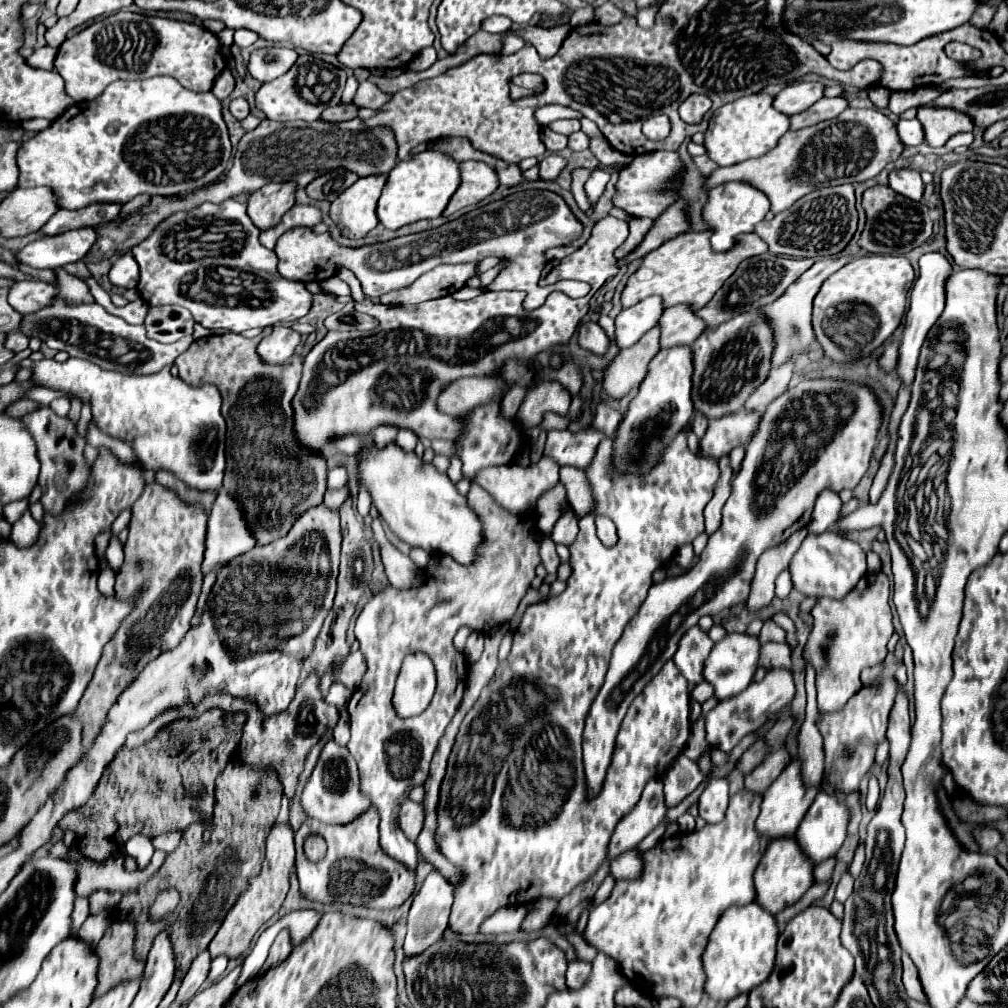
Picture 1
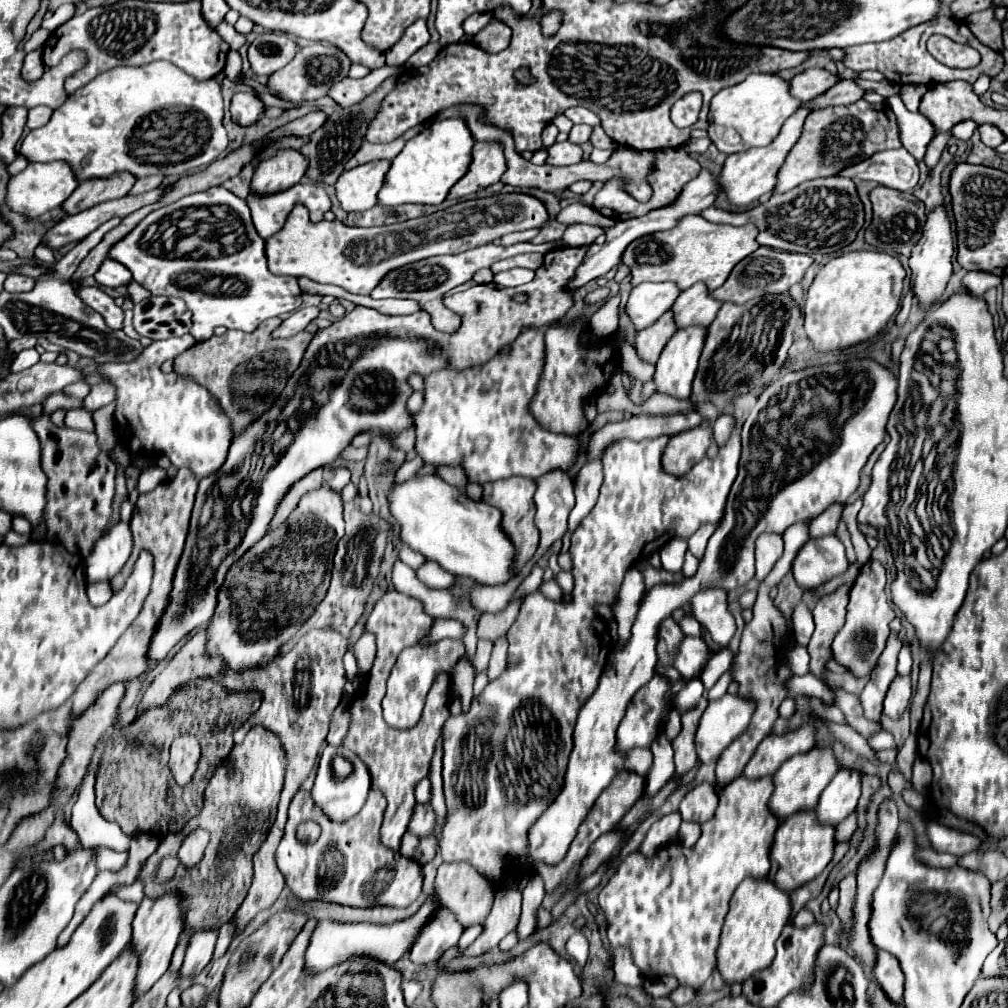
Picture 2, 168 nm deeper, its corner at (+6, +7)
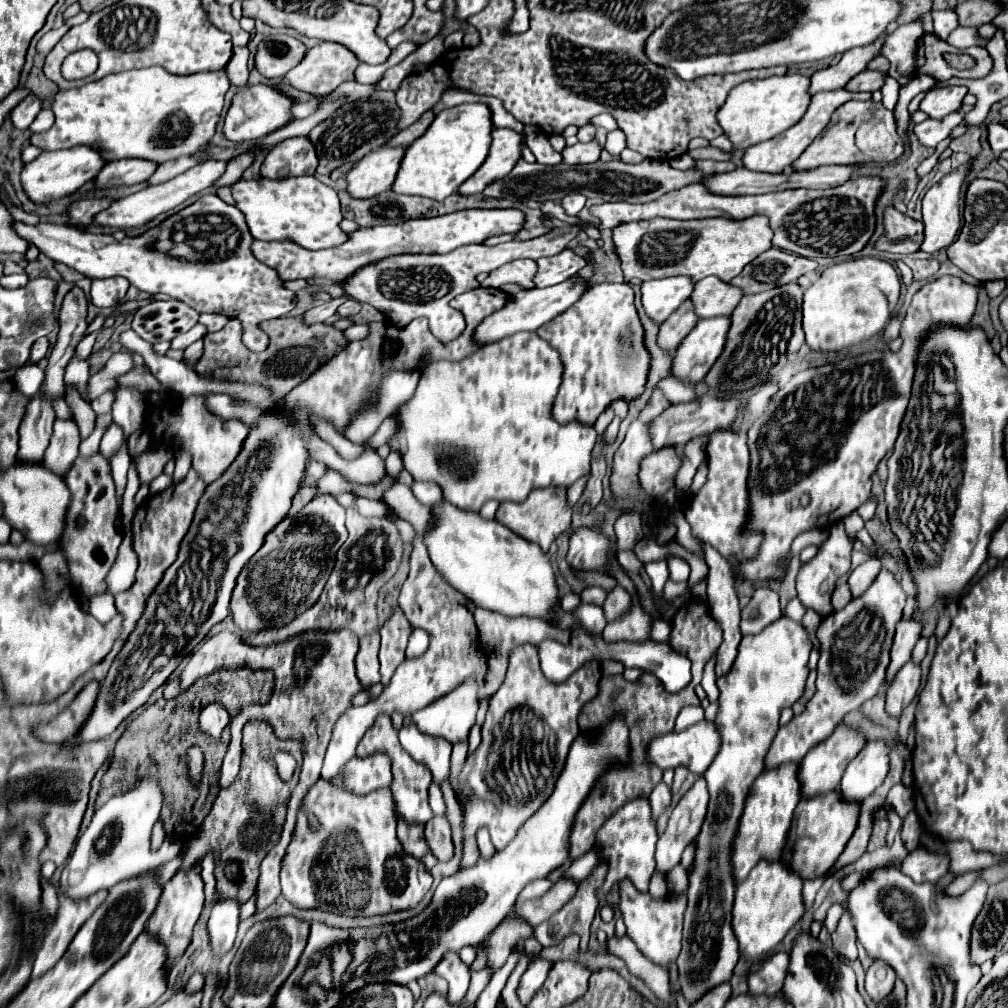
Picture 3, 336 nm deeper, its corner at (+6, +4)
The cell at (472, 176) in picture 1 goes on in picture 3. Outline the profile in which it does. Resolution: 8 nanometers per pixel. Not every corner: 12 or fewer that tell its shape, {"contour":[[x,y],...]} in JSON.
{"contour":[[515,130],[491,132],[481,168],[463,182],[459,194],[479,194],[505,178],[521,158]]}

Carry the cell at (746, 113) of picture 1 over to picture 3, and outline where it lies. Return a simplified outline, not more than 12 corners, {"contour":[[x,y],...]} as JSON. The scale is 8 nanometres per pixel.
{"contour":[[801,74],[747,80],[717,112],[733,150],[775,138],[809,106]]}

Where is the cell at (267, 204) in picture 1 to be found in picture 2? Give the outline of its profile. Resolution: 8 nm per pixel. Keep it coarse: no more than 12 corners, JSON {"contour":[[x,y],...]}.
{"contour":[[279,149],[259,161],[251,191],[283,191],[299,183],[307,157],[297,149]]}

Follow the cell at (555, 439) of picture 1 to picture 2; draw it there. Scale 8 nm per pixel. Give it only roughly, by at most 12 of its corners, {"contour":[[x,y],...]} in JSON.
{"contour":[[697,411],[641,413],[591,435],[591,461],[619,439],[677,435],[701,423]]}

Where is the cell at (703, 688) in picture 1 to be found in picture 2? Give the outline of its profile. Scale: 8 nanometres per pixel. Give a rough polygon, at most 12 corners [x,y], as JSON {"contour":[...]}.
{"contour":[[717,651],[701,675],[705,689],[731,667],[733,651]]}

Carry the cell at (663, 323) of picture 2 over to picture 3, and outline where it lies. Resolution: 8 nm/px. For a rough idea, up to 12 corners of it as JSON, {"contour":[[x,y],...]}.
{"contour":[[685,300],[661,326],[657,344],[673,352],[697,316]]}

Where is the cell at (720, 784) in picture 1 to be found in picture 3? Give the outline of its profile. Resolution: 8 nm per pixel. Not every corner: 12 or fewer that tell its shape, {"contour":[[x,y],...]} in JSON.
{"contour":[[699,778],[677,802],[657,842],[669,872],[699,834],[709,792]]}

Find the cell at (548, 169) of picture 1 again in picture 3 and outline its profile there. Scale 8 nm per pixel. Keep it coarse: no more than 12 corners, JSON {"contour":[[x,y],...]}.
{"contour":[[595,140],[565,146],[565,164],[591,164],[599,160],[601,146]]}

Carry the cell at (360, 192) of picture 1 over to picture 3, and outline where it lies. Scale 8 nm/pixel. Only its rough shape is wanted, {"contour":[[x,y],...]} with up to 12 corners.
{"contour":[[379,148],[345,176],[349,196],[391,188],[405,148]]}

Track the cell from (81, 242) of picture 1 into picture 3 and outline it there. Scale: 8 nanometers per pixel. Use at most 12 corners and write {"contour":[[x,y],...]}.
{"contour":[[223,160],[201,162],[177,178],[115,200],[99,226],[143,226],[209,188]]}

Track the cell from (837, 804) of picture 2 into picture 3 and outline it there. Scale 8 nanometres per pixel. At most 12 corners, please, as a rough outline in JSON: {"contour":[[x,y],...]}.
{"contour":[[869,742],[849,762],[839,790],[863,802],[885,780],[889,746]]}

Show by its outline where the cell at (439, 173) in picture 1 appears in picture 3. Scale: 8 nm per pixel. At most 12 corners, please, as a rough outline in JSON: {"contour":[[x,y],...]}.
{"contour":[[485,104],[439,112],[391,190],[445,200],[483,164]]}

